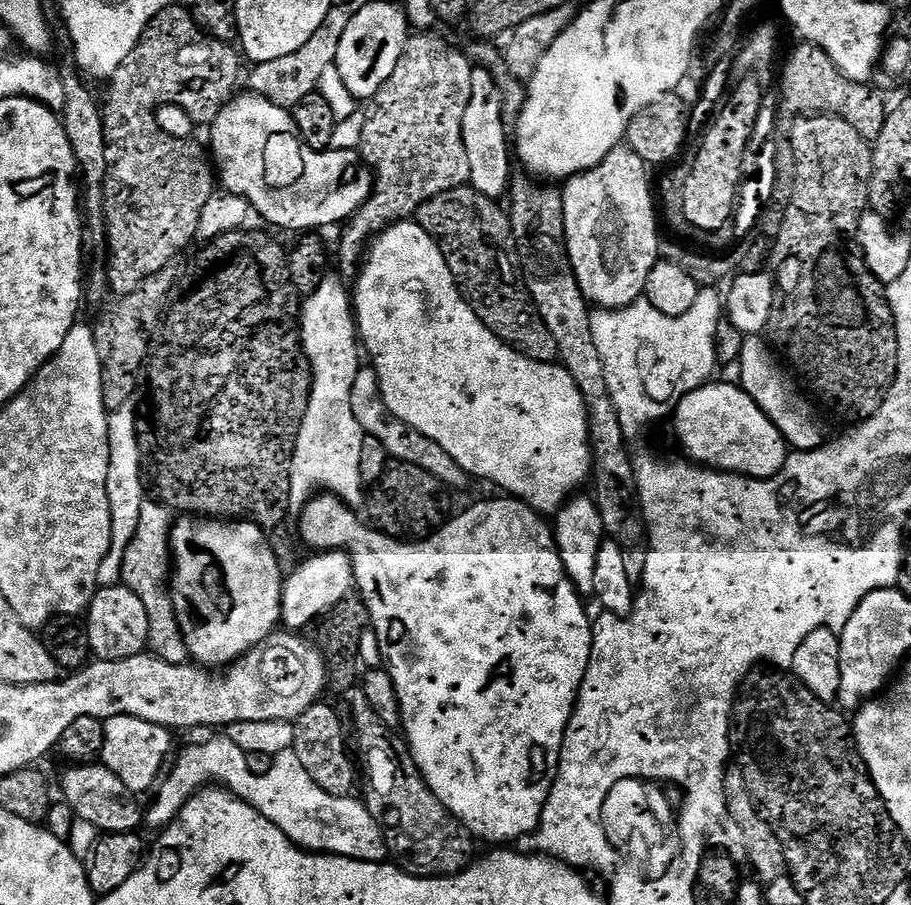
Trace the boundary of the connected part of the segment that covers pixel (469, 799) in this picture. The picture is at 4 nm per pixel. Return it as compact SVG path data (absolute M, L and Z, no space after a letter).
M316 494L303 505L303 512L298 521L300 536L312 547L312 550L328 550L333 547L332 528L340 532L340 540L349 556L356 574L355 587L368 608L371 631L378 638L380 649L386 661L390 678L394 678L394 686L398 690L400 702L400 719L402 732L406 737L409 752L418 766L428 789L457 816L464 827L472 833L477 841L489 840L492 846L504 846L508 840L527 837L540 824L540 815L544 812L546 802L556 785L556 775L560 769L560 755L564 749L564 735L572 712L576 709L576 699L582 686L582 678L586 678L586 670L590 666L590 650L592 649L593 621L588 620L588 612L584 609L582 599L572 580L566 574L564 563L556 551L556 538L541 513L536 512L529 504L515 498L504 500L484 500L473 508L465 510L436 529L431 536L415 542L398 540L385 532L369 526L363 519L356 517L352 510L340 510L332 520L332 504L334 500L328 494Z

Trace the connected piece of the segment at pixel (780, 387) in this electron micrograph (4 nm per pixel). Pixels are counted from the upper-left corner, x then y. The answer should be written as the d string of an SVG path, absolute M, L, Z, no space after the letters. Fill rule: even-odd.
M745 335L742 354L738 361L739 387L743 388L746 394L750 394L754 402L758 402L758 406L768 415L770 422L778 426L778 430L784 435L784 441L789 446L798 452L812 452L826 443L824 424L820 421L819 414L816 413L817 405L807 395L804 397L796 389L797 381L789 375L786 368L786 373L784 373L783 367L785 368L785 365L778 359L777 353L773 351L769 341L763 335Z

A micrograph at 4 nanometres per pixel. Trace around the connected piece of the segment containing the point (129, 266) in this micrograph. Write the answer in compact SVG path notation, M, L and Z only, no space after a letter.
M173 6L159 12L146 26L142 38L134 46L134 50L128 55L126 62L122 62L122 66L118 66L118 70L124 70L124 76L119 76L116 72L110 77L109 84L112 85L108 88L108 101L106 99L103 101L102 111L104 114L104 129L106 130L106 162L108 163L106 182L104 183L104 213L106 214L106 226L108 227L108 258L106 267L108 269L108 287L113 293L123 294L134 291L146 278L150 278L154 274L161 272L163 268L169 267L173 263L172 259L191 240L195 241L197 239L198 218L202 214L202 209L206 207L206 202L210 202L214 191L214 185L212 185L212 180L214 184L214 164L210 159L209 153L205 149L204 153L195 144L195 139L183 140L182 138L174 138L170 134L166 134L162 130L162 126L158 124L156 109L161 108L163 104L177 104L186 110L195 125L200 126L200 124L204 124L204 126L210 126L216 120L221 110L228 105L228 101L233 99L234 93L237 91L237 89L235 90L236 83L239 80L241 83L242 80L242 72L240 76L240 60L242 61L242 56L235 47L233 47L234 49L232 47L231 43L205 38L201 35L200 25L196 23L195 15L189 9L187 12L184 8Z

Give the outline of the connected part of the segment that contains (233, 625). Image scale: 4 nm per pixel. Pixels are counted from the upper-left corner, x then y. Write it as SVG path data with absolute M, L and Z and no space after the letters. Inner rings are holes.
M180 518L173 523L172 526L172 566L170 569L170 587L172 590L172 605L174 606L174 610L176 611L176 617L178 618L178 622L180 623L180 629L184 634L184 641L186 642L186 646L188 647L188 655L191 657L193 661L197 665L203 666L209 670L223 670L228 667L229 664L235 664L240 657L245 656L245 654L250 651L252 648L256 648L259 646L267 636L272 635L273 632L277 631L278 625L281 623L280 611L282 610L282 598L284 594L284 580L282 579L282 572L280 576L280 564L276 561L276 552L274 549L268 545L268 540L266 537L265 529L260 528L256 524L249 524L247 522L229 522L224 518Z

